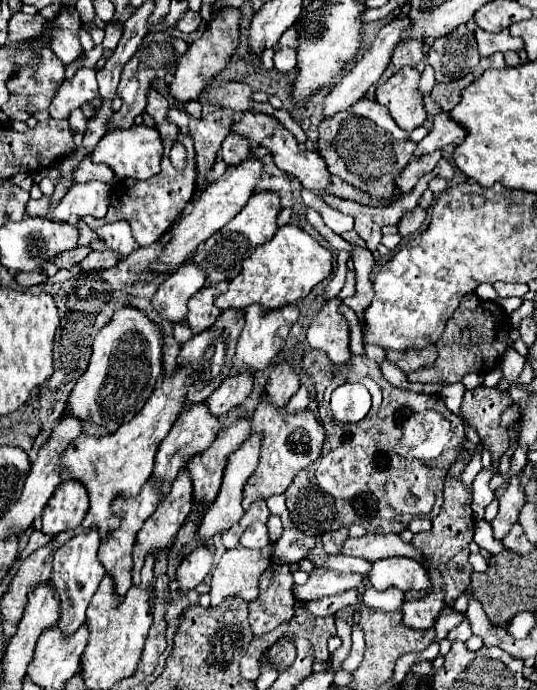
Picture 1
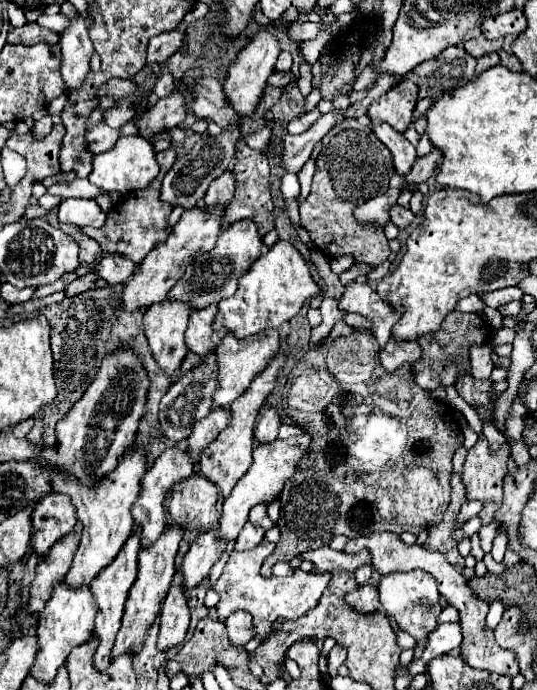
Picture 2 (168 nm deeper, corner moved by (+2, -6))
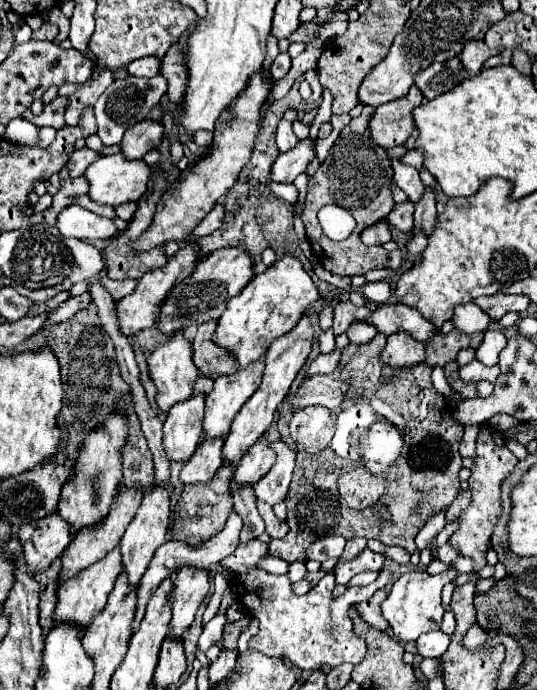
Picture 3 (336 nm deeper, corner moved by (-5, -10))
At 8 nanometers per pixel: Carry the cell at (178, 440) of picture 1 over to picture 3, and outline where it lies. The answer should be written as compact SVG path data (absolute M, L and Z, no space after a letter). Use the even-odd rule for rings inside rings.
M171 483L157 485L149 493L145 493L137 515L133 517L131 525L127 527L127 531L125 531L125 535L123 535L121 543L119 543L121 553L123 553L123 569L127 571L131 585L139 583L139 579L143 577L143 571L147 571L147 563L151 561L151 555L155 555L157 547L161 547L167 541L171 493L173 493L173 485Z

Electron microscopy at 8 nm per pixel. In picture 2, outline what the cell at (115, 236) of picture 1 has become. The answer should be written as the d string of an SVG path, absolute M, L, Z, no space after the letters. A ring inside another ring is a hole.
M104 255L100 257L96 265L96 273L108 283L108 285L124 285L132 273L134 273L134 263L128 263L128 259L120 255Z

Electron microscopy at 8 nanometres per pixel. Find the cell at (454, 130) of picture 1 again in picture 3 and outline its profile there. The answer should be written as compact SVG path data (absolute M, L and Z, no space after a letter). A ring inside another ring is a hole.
M425 187L423 199L419 199L419 203L415 203L415 229L413 229L413 233L423 229L429 235L435 225L435 217L437 217L435 191L433 191L433 187Z

